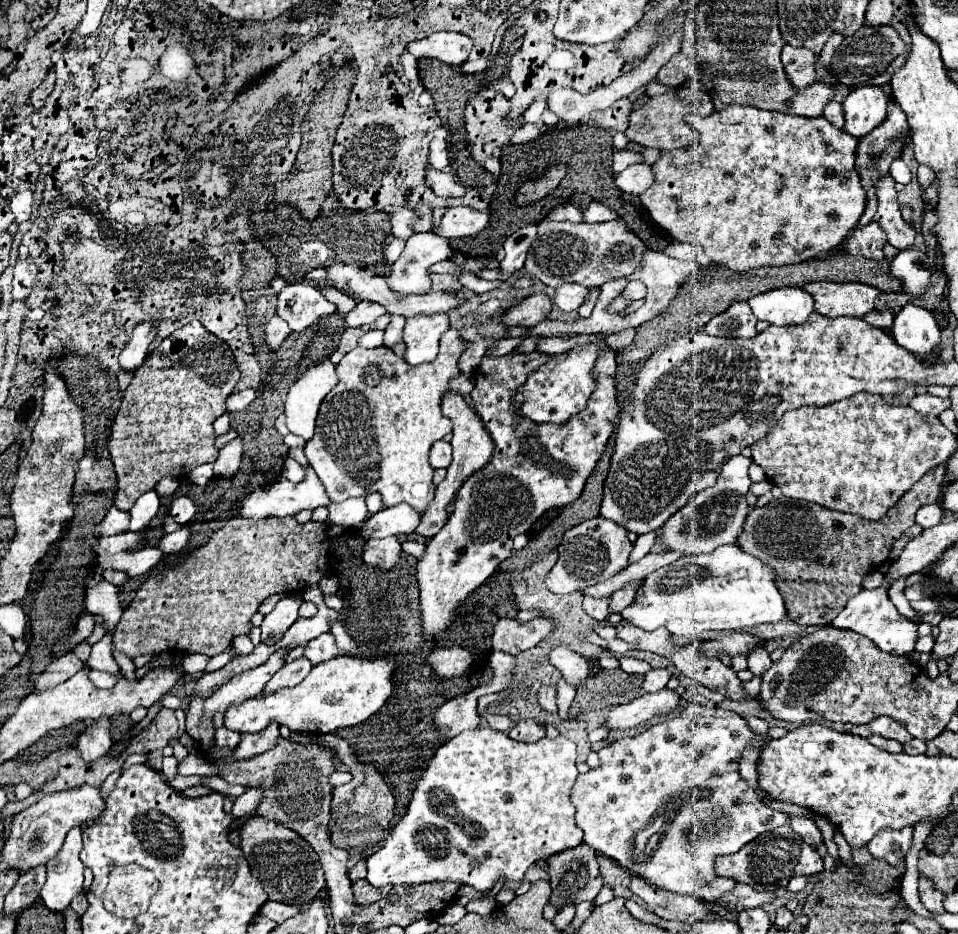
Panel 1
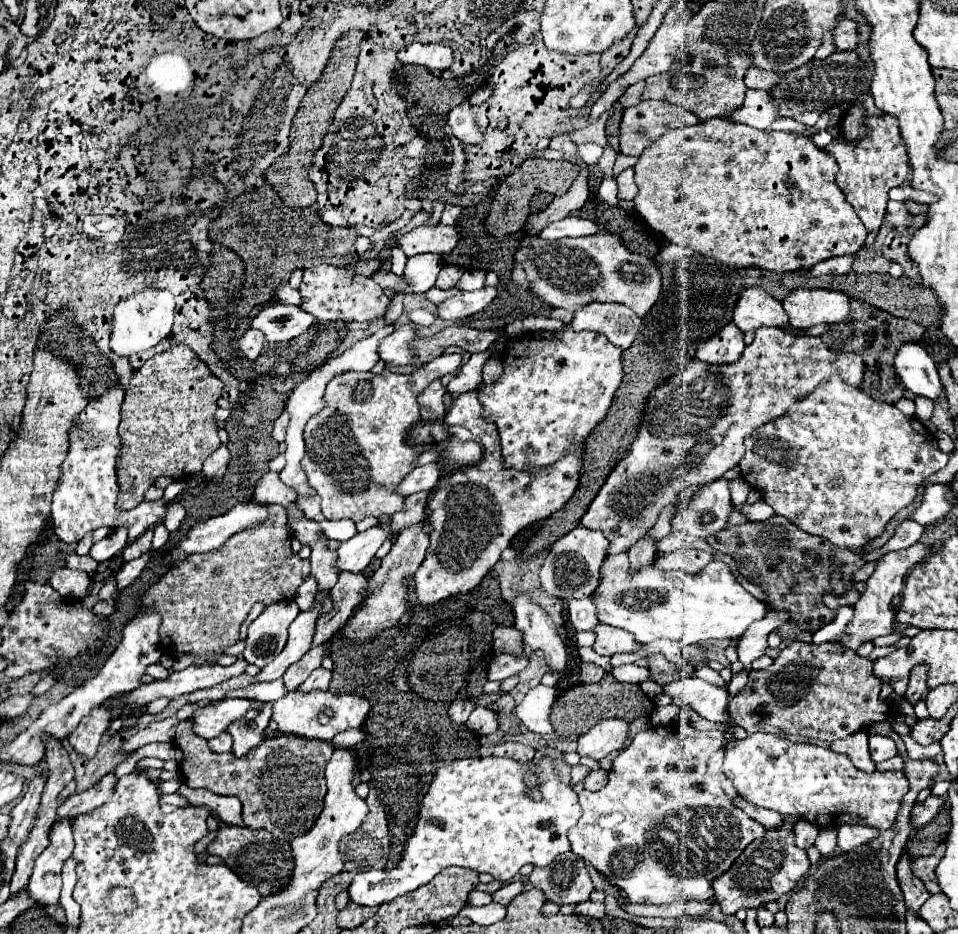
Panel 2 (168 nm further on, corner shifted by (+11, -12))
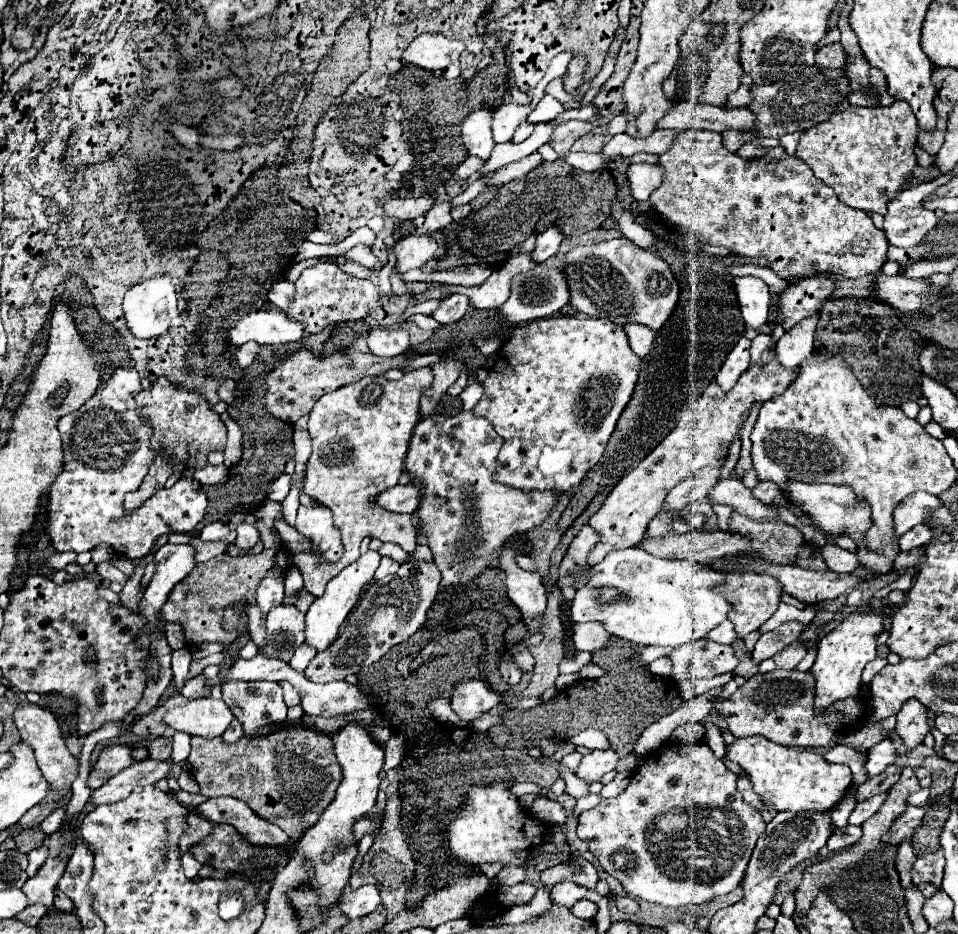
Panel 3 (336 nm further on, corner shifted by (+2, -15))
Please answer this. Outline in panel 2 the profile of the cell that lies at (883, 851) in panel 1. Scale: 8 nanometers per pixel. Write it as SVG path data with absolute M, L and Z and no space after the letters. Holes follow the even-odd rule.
M840 825L838 827L838 847L846 853L858 849L860 845L870 843L876 839L880 833L878 829L864 829L864 827L854 827L854 825Z

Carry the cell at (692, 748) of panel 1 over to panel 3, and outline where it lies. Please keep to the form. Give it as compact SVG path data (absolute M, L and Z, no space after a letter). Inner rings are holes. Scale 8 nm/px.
M701 742L697 744L669 744L667 748L661 748L657 752L653 752L645 764L633 774L629 786L625 788L623 794L615 796L615 798L607 798L607 800L601 800L595 808L587 810L581 814L579 818L579 826L577 826L577 836L581 840L587 842L589 850L597 856L599 864L603 866L603 870L607 874L611 874L613 878L617 878L625 890L635 896L635 898L641 898L641 900L647 900L647 902L657 902L661 906L669 906L669 908L681 908L681 906L695 906L695 904L703 904L715 896L723 896L723 894L729 894L731 890L735 890L743 876L745 876L745 870L747 870L747 862L751 858L751 852L755 848L755 842L759 838L759 834L765 830L765 822L761 820L761 814L749 806L743 796L737 792L735 788L735 780L737 776L721 762L713 756L711 748L706 743Z

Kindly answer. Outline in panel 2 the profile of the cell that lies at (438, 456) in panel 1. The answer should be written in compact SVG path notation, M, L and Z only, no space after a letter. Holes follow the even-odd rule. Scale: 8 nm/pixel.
M428 463L428 465L420 465L414 471L410 471L404 481L400 483L400 493L404 495L412 495L418 491L432 491L440 481L440 465L438 463Z

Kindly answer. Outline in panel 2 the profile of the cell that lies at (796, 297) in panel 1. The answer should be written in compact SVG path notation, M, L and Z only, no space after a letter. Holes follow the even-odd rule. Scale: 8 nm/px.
M744 289L734 309L734 323L740 331L756 331L758 327L788 327L788 313L782 303L762 289Z

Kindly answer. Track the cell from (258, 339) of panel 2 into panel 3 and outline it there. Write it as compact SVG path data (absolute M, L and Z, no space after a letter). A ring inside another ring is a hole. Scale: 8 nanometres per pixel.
M253 342L243 344L243 346L241 346L241 348L235 352L235 360L237 360L237 364L239 364L241 368L249 366L249 364L255 360L257 350L259 350L259 344L253 344Z

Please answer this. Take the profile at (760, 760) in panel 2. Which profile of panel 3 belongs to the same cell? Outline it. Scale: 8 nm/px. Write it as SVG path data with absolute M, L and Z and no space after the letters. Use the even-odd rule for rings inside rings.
M765 736L737 738L727 746L727 758L737 762L749 774L753 790L759 796L767 798L775 810L827 812L837 806L837 802L847 794L847 788L851 786L849 766L829 764L821 754L809 750L773 744Z

